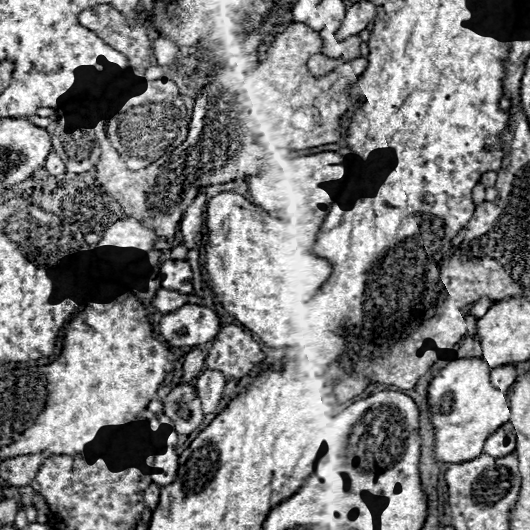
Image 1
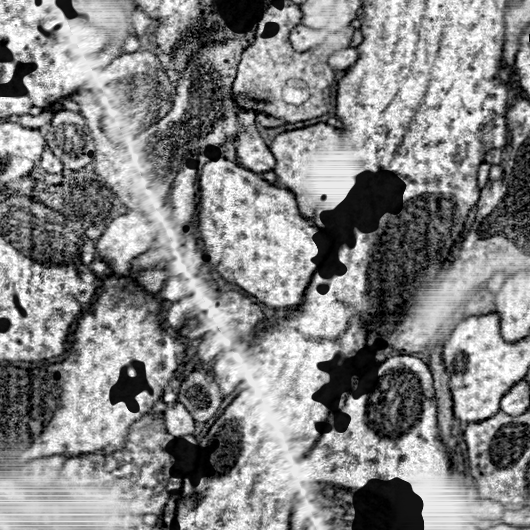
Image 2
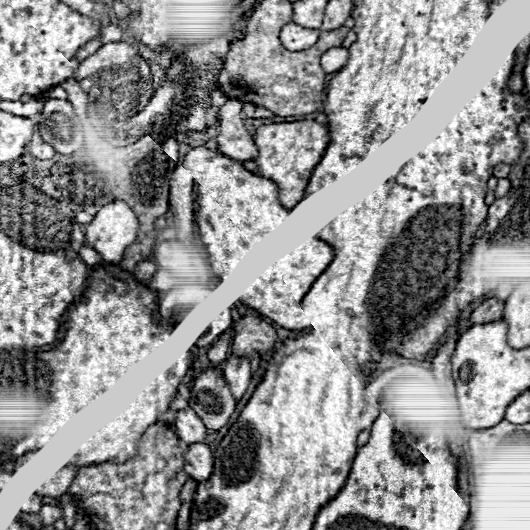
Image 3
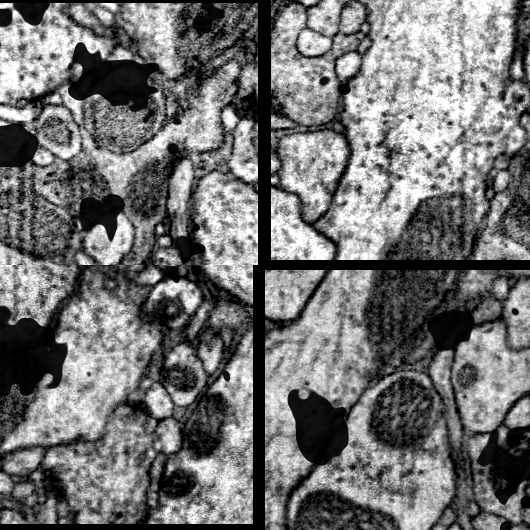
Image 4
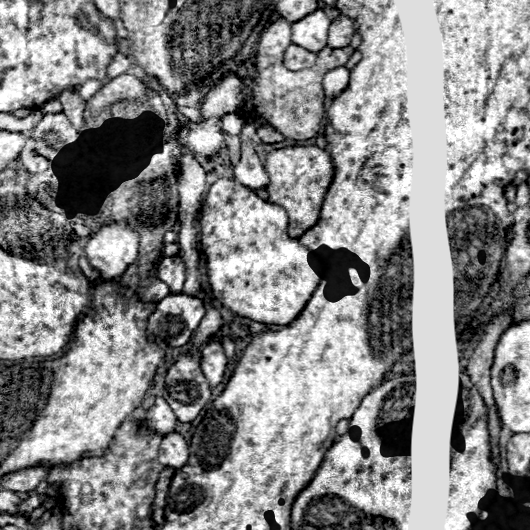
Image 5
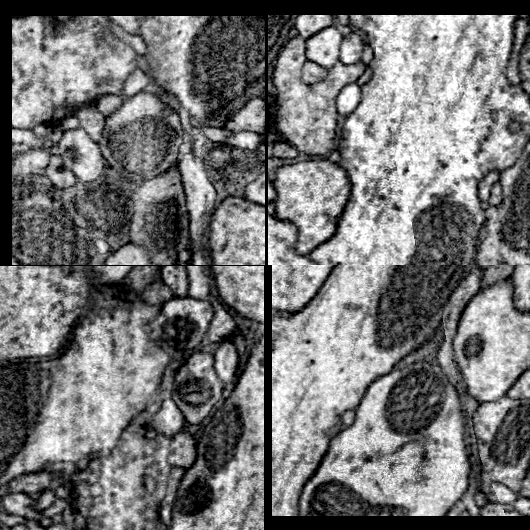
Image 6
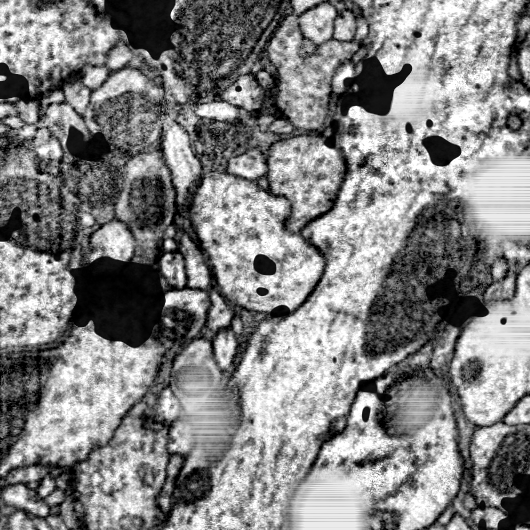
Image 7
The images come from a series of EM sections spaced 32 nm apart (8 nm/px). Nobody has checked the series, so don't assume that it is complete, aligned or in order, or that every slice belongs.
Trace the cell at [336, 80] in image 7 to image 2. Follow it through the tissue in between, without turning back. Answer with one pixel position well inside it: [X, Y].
[345, 59]

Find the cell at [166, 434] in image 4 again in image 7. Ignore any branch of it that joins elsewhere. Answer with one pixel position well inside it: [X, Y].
[181, 436]

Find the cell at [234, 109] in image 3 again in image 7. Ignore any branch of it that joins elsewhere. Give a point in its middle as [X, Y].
[251, 166]

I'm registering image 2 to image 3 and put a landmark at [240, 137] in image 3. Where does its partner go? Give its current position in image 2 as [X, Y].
[256, 147]

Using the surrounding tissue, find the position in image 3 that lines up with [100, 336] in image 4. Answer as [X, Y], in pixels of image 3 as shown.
[111, 341]

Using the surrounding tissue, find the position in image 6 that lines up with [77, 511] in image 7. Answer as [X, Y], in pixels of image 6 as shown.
[78, 522]

